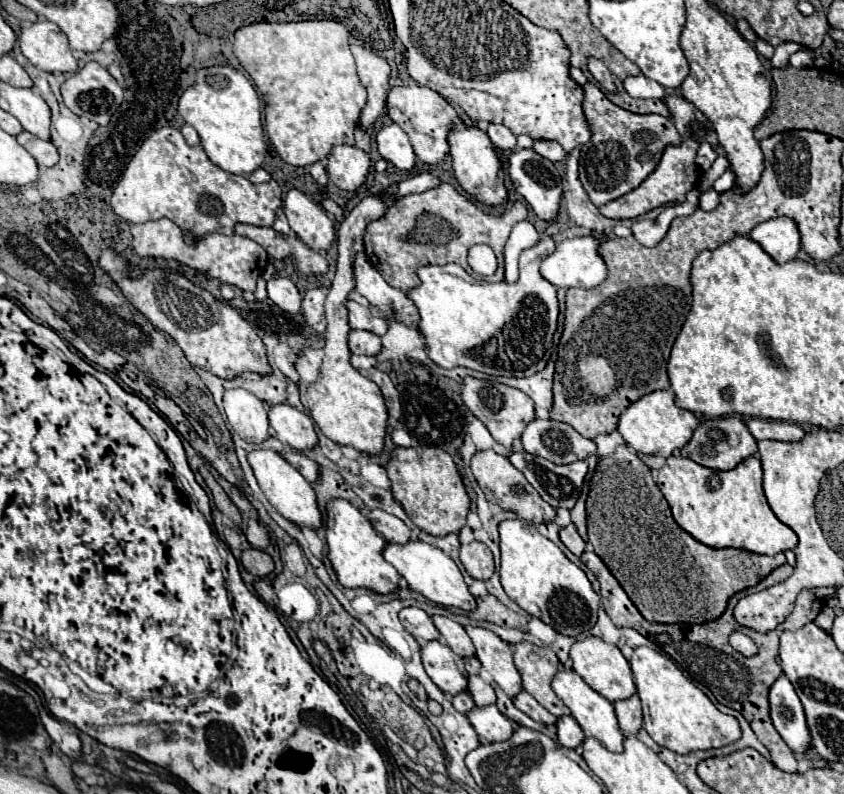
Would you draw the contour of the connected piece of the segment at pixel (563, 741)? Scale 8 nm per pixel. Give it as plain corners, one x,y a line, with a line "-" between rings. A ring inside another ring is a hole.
571,715
557,719
557,741
559,741
559,745
575,749
577,745
583,743
583,739
585,739
585,735
583,735
579,723

